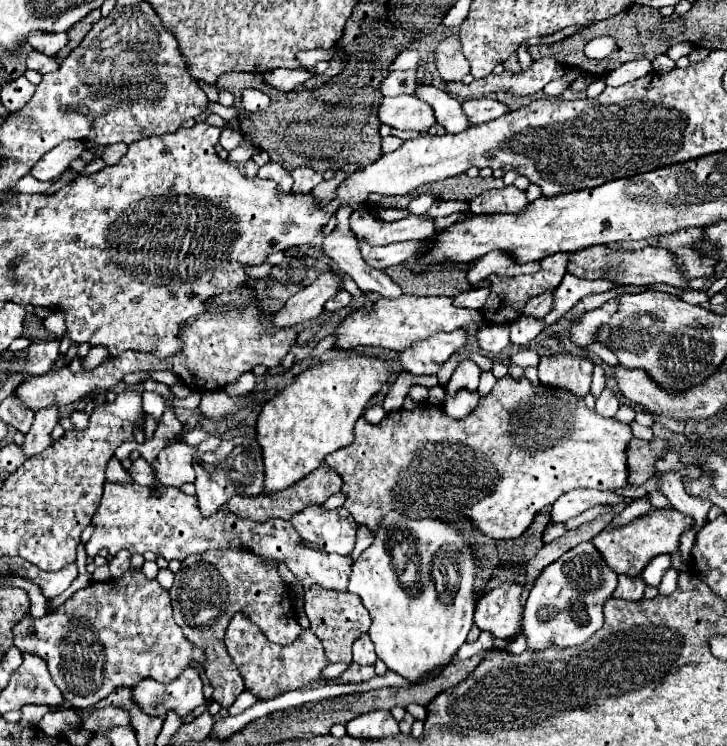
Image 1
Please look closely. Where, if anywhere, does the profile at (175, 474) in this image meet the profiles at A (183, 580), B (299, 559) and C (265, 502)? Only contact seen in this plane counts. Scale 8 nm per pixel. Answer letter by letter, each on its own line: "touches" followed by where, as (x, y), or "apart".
A: apart
B: touches (162, 488)
C: apart

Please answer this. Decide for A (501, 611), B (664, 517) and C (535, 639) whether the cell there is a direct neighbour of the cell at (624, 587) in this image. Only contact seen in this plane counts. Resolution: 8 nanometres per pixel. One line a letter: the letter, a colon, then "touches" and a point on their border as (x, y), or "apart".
A: apart
B: touches (629, 575)
C: touches (616, 586)

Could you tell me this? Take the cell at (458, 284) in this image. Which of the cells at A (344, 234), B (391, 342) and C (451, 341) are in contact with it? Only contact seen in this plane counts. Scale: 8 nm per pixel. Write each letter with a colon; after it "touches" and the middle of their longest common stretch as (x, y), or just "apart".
A: touches (395, 281)
B: touches (428, 295)
C: apart

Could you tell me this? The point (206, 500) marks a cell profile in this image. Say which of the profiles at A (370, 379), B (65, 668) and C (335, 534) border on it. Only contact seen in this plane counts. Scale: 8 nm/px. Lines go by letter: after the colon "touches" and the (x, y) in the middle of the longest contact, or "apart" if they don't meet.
A: touches (263, 463)
B: apart
C: apart

